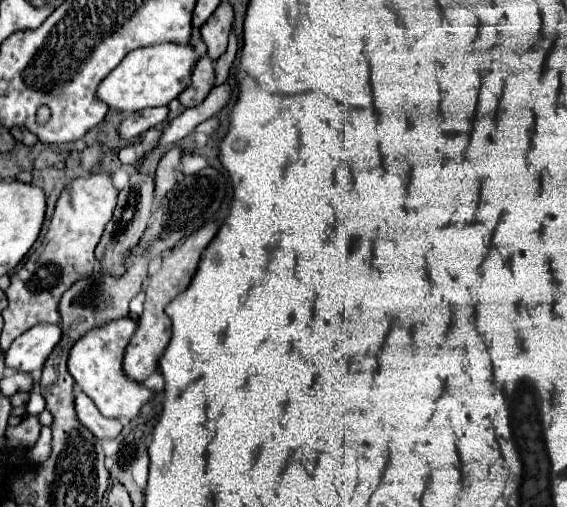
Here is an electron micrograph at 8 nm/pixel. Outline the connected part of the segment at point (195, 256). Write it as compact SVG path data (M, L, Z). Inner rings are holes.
M209 221L205 223L199 231L195 231L191 237L187 237L185 241L181 241L179 245L173 247L173 251L163 259L163 265L161 269L151 275L151 283L149 287L145 289L145 311L143 315L139 317L139 329L135 331L131 343L129 343L129 349L125 351L125 359L123 359L123 369L125 373L135 379L135 381L145 381L151 373L157 371L159 367L159 359L171 339L171 319L165 315L165 307L181 293L185 291L185 287L189 287L195 271L197 271L197 265L201 261L201 253L203 249L211 243L211 239L217 235L219 231L219 223L217 221Z

